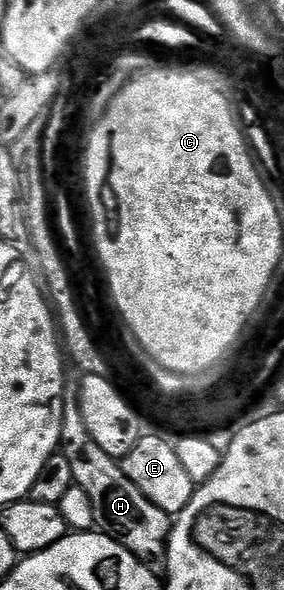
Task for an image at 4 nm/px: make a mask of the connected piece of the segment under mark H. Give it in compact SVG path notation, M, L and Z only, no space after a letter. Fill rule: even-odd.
M67 393L62 403L62 445L60 452L72 464L74 485L88 492L88 500L92 500L92 512L96 512L95 527L101 533L115 538L121 546L128 548L132 556L136 556L147 564L165 559L166 549L170 541L172 529L171 515L165 514L128 476L124 476L122 463L117 458L108 456L96 440L92 440L92 432L88 432L88 424L84 422L84 412L78 403L77 393Z

